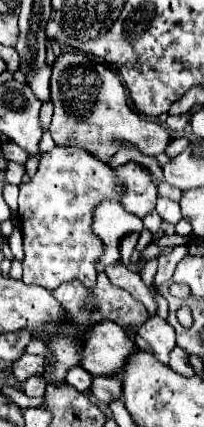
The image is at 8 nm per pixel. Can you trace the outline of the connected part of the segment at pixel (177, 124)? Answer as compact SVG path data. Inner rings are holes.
M188 115L168 117L168 119L166 119L166 125L168 125L168 129L170 129L170 131L180 133L180 131L184 131L184 129L186 129L186 125L188 125Z

